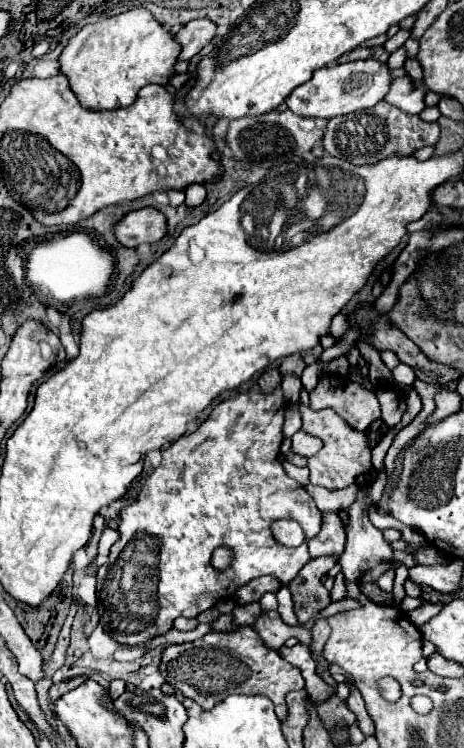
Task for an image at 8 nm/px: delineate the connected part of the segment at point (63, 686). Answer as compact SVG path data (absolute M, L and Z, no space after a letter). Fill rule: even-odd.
M74 678L70 682L56 682L56 684L52 684L52 688L50 688L50 700L56 700L58 696L64 696L66 692L74 690L80 682L84 682L84 678Z

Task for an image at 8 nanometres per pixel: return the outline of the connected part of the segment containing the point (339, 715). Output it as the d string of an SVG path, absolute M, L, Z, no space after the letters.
M332 696L330 700L326 700L324 704L316 707L318 716L322 720L322 724L328 728L328 726L334 726L336 722L342 722L346 720L348 724L354 724L356 722L356 716L354 712L346 706L346 702L342 702L338 696Z

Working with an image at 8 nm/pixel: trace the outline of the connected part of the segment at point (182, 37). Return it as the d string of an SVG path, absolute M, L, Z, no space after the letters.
M190 20L184 28L176 34L176 40L182 44L182 52L178 60L190 60L196 56L212 38L216 36L216 24L212 20Z

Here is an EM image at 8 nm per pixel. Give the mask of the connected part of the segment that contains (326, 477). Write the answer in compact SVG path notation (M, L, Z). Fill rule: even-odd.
M300 404L300 414L302 414L302 430L310 436L316 436L324 442L322 450L308 458L308 468L310 468L310 482L316 486L324 486L328 490L340 490L348 488L350 484L356 482L358 474L370 472L372 462L370 462L370 452L372 446L366 438L364 432L358 432L350 428L334 410L312 410L304 404Z

